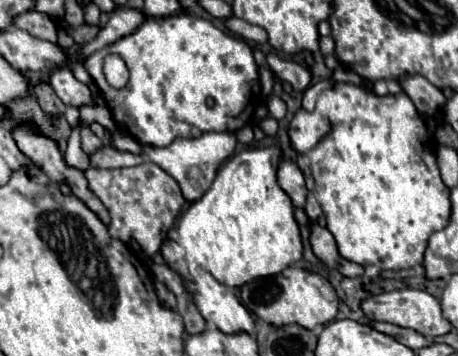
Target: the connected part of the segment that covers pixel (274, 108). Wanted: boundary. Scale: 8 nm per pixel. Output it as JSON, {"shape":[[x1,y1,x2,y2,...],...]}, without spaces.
{"shape":[[270,95,270,97,266,99,266,105,268,105,268,113,270,113,270,117,274,117,274,119,282,119,282,117,286,115,286,103,284,103,280,97]]}

